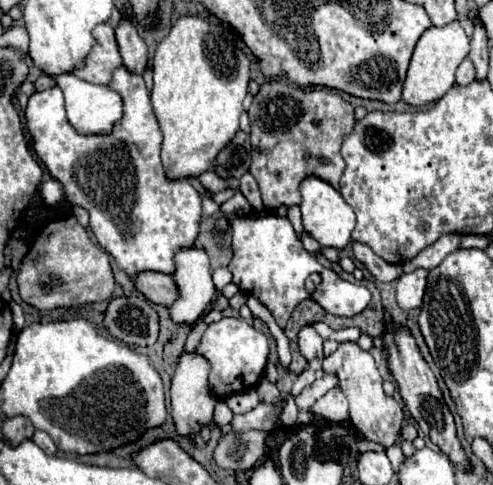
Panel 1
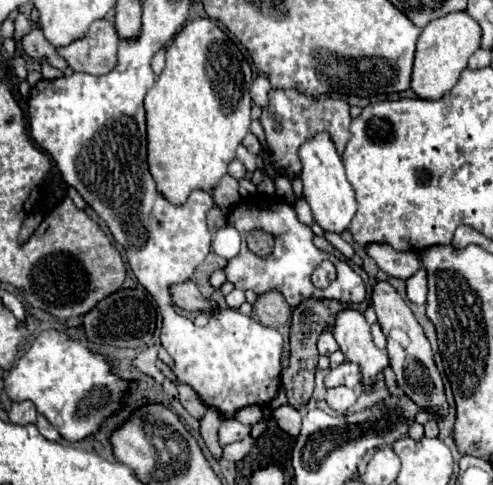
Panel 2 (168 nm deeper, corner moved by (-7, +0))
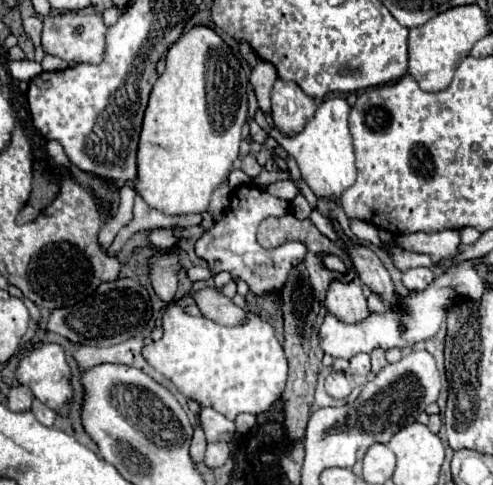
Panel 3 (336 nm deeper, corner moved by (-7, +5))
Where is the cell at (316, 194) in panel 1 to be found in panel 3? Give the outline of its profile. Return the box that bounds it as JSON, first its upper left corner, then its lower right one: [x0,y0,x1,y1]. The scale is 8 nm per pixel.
[254,97,356,199]

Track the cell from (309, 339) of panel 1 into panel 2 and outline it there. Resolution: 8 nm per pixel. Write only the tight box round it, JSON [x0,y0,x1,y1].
[318,330,340,356]

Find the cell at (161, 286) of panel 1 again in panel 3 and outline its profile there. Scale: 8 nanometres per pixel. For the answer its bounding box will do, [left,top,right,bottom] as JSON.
[194,289,246,325]

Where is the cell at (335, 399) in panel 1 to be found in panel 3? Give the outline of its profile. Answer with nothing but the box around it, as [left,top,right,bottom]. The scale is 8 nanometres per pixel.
[326,373,352,399]

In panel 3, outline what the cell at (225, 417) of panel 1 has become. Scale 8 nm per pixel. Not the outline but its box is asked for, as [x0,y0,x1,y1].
[206,443,230,469]

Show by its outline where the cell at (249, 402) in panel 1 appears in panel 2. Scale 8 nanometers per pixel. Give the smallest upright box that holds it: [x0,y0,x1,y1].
[236,406,262,426]

